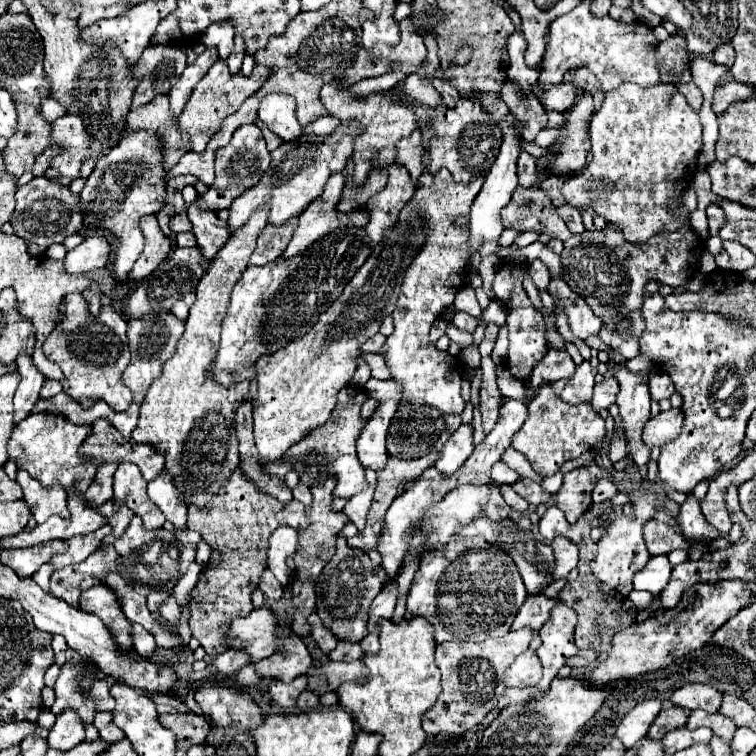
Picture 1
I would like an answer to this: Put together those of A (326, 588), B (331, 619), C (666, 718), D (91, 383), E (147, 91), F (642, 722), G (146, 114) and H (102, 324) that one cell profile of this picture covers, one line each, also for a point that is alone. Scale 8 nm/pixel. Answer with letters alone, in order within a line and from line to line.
A B
C
D H
E
F
G

